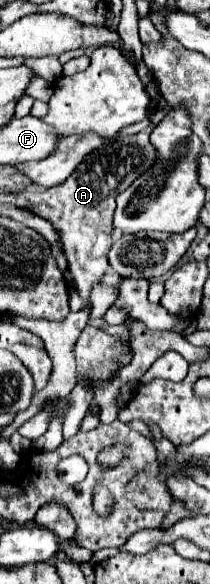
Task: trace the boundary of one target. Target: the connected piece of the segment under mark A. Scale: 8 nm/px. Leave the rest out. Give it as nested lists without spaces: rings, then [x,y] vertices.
[[[148,127],[138,135],[118,139],[116,143],[94,151],[58,187],[52,187],[44,193],[16,193],[16,207],[30,209],[34,215],[48,219],[60,233],[76,291],[86,301],[90,301],[92,287],[104,281],[104,275],[110,267],[108,263],[108,251],[112,247],[110,215],[114,215],[114,197],[120,191],[124,191],[136,177],[140,177],[156,159],[156,151],[148,141],[150,131],[152,129]]]

